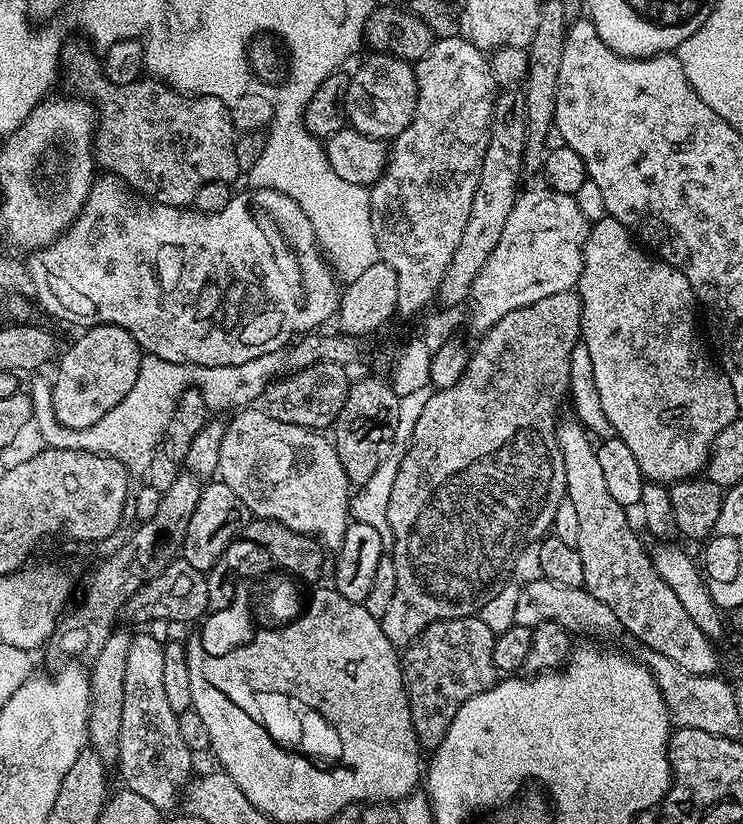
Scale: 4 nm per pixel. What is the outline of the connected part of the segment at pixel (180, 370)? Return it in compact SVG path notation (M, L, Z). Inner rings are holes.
M145 353L140 360L138 378L134 378L134 386L130 386L130 394L126 394L126 398L122 398L118 406L114 406L116 432L104 432L104 448L108 448L108 456L123 460L129 473L143 473L152 460L158 429L172 417L176 409L176 399L183 392L200 392L209 410L236 410L245 402L255 401L252 399L260 392L259 386L252 384L252 371L254 368L250 364L203 368L193 364L166 362L157 355Z

